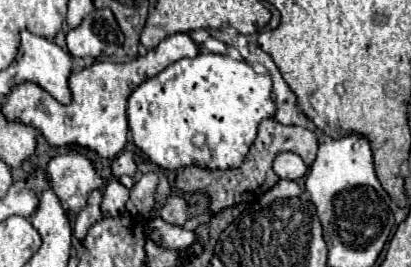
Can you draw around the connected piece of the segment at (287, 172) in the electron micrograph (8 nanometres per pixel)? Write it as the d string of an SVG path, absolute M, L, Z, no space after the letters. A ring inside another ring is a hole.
M282 152L274 160L274 172L286 180L300 180L306 176L308 166L304 164L304 160L298 154Z

